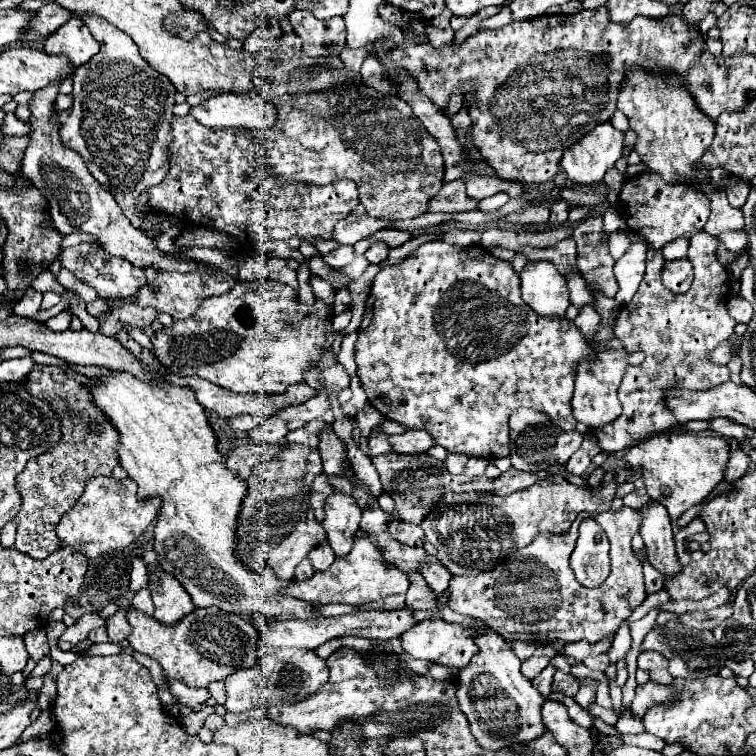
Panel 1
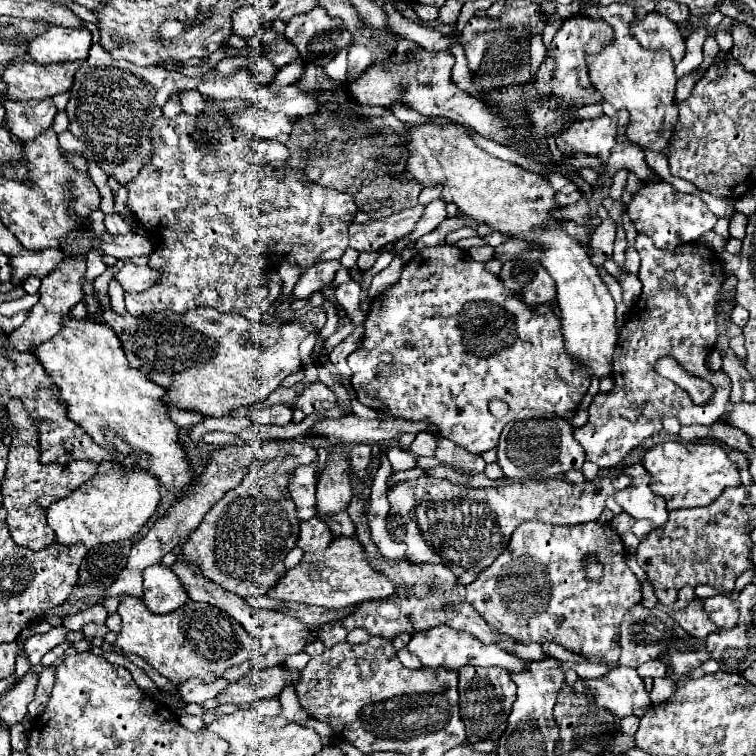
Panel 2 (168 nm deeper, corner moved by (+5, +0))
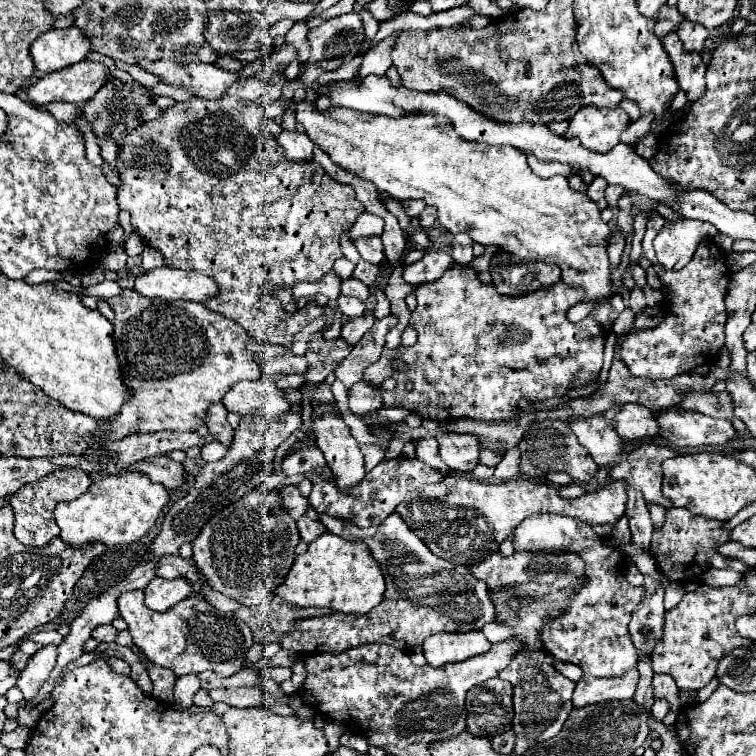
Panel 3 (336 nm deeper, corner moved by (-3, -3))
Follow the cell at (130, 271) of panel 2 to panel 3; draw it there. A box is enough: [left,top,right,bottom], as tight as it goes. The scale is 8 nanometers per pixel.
[135,269,217,303]

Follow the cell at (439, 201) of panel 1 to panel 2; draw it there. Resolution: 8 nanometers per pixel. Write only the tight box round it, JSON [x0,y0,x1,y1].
[349,206,423,252]

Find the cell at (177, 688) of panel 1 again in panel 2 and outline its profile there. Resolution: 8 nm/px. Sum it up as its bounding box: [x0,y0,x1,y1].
[179,678,229,704]

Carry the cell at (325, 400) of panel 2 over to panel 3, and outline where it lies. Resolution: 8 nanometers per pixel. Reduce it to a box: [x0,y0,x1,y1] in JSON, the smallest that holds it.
[349,383,383,415]

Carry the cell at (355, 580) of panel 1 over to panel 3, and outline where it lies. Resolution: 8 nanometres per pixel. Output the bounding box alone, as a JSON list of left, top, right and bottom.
[277,533,385,613]

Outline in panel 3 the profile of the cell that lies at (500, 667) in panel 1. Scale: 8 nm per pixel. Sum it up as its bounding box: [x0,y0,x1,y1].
[467,677,513,739]

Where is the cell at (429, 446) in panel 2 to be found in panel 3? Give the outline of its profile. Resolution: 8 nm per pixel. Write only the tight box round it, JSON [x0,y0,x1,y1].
[435,431,479,471]

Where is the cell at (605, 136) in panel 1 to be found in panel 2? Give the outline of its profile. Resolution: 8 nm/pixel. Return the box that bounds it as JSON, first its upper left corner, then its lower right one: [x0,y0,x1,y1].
[557,116,617,162]

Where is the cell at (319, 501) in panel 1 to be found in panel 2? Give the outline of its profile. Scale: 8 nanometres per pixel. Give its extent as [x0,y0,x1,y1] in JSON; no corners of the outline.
[287,462,315,520]

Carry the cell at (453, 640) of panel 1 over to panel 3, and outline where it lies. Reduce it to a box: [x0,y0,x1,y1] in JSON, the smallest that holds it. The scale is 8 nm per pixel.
[423,631,491,667]

